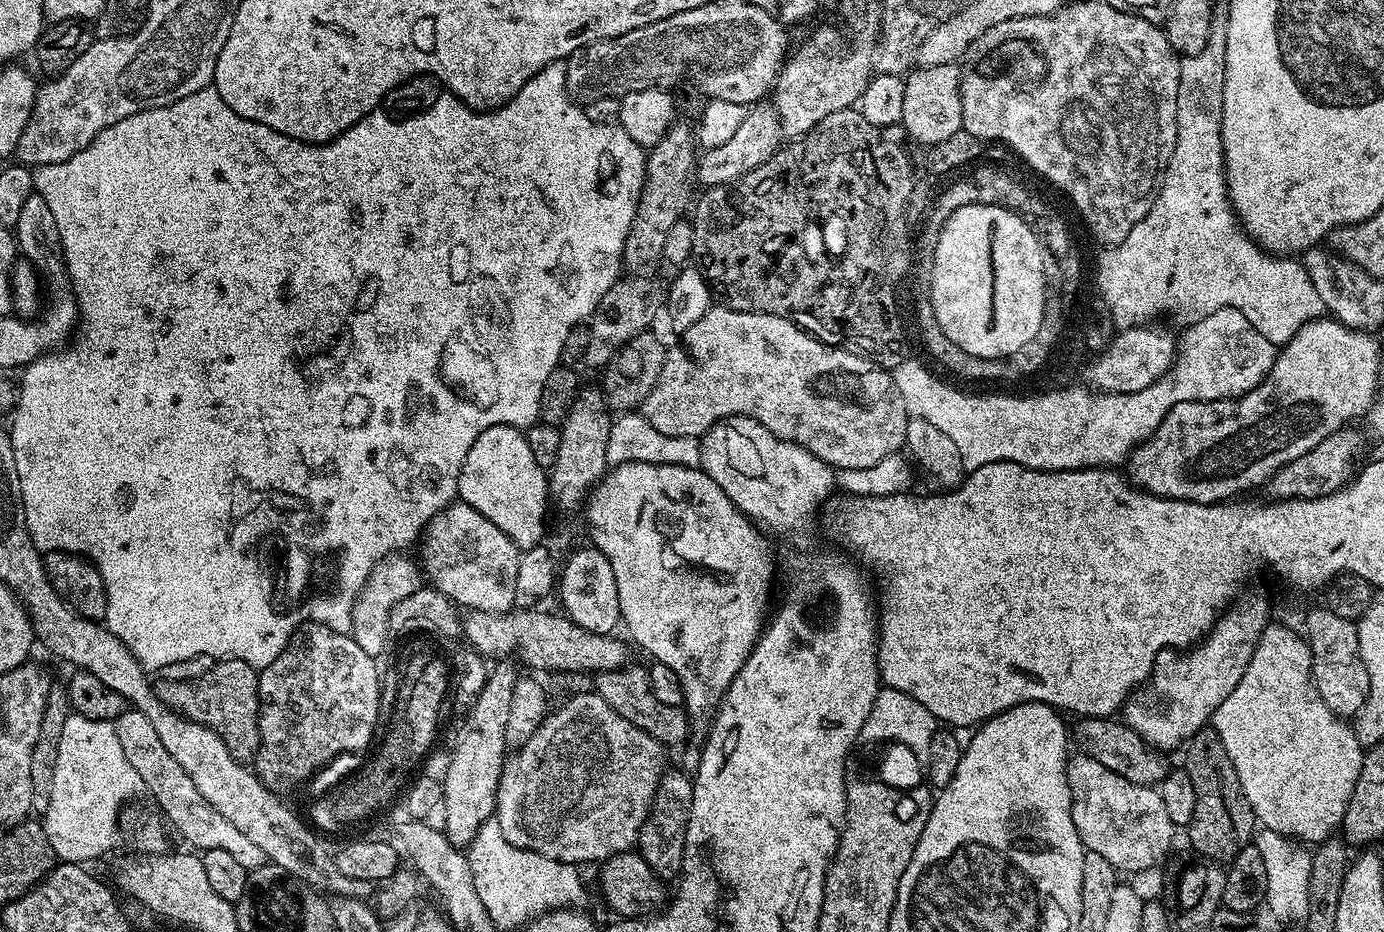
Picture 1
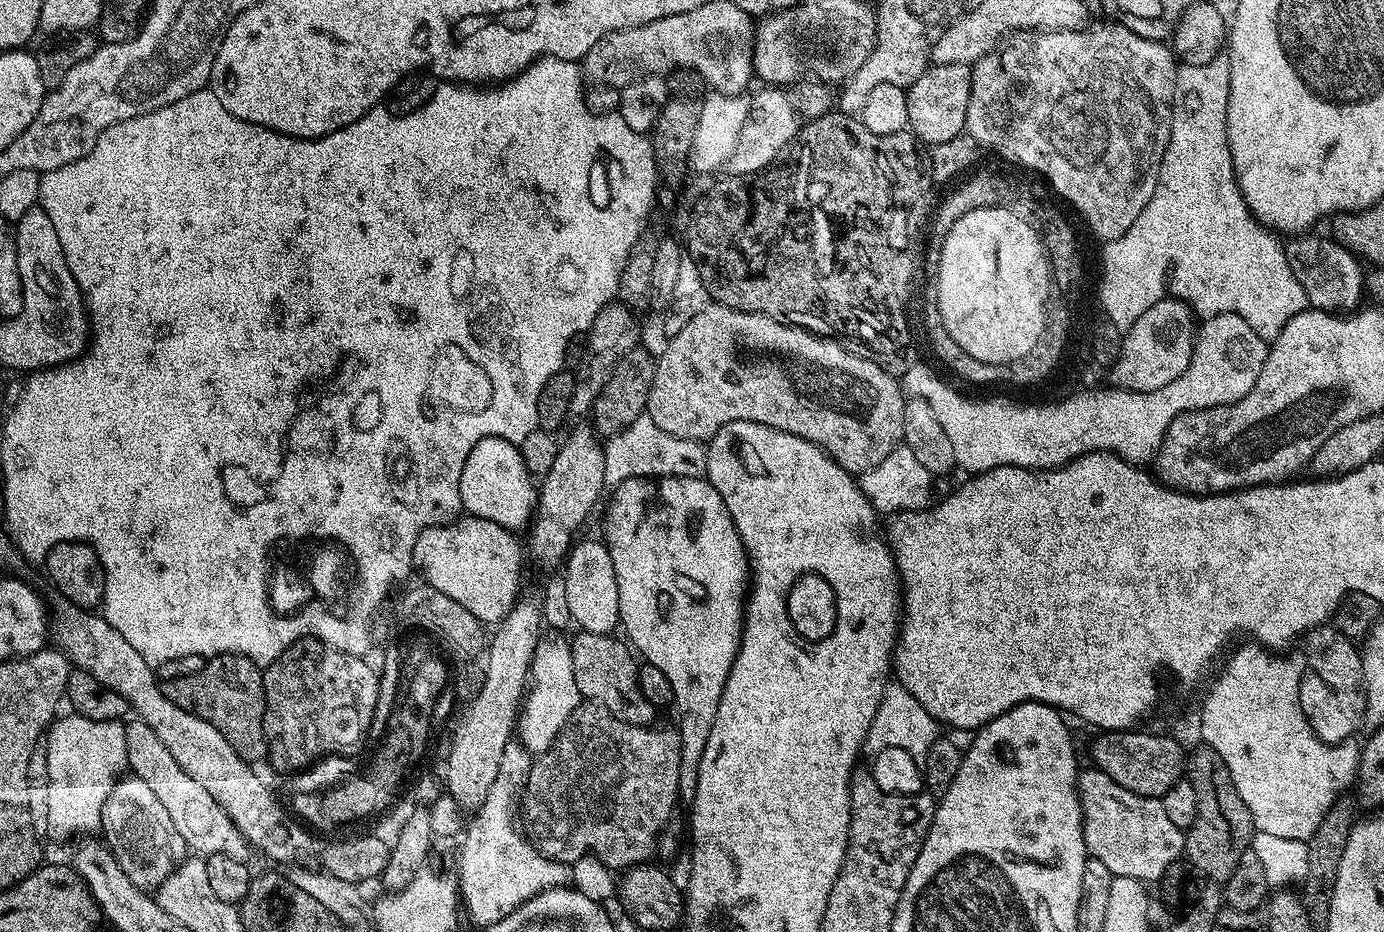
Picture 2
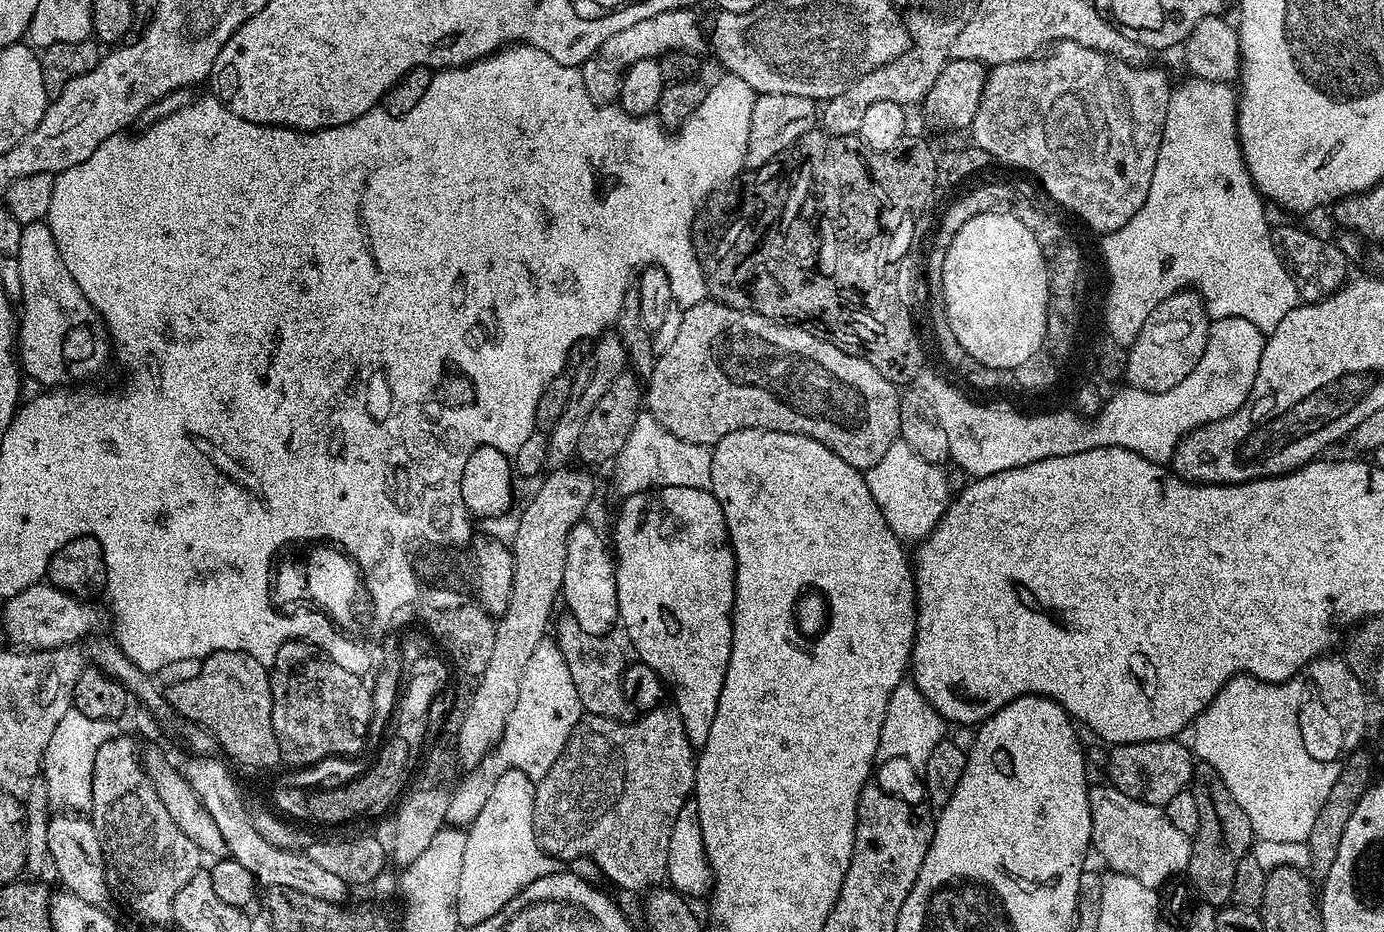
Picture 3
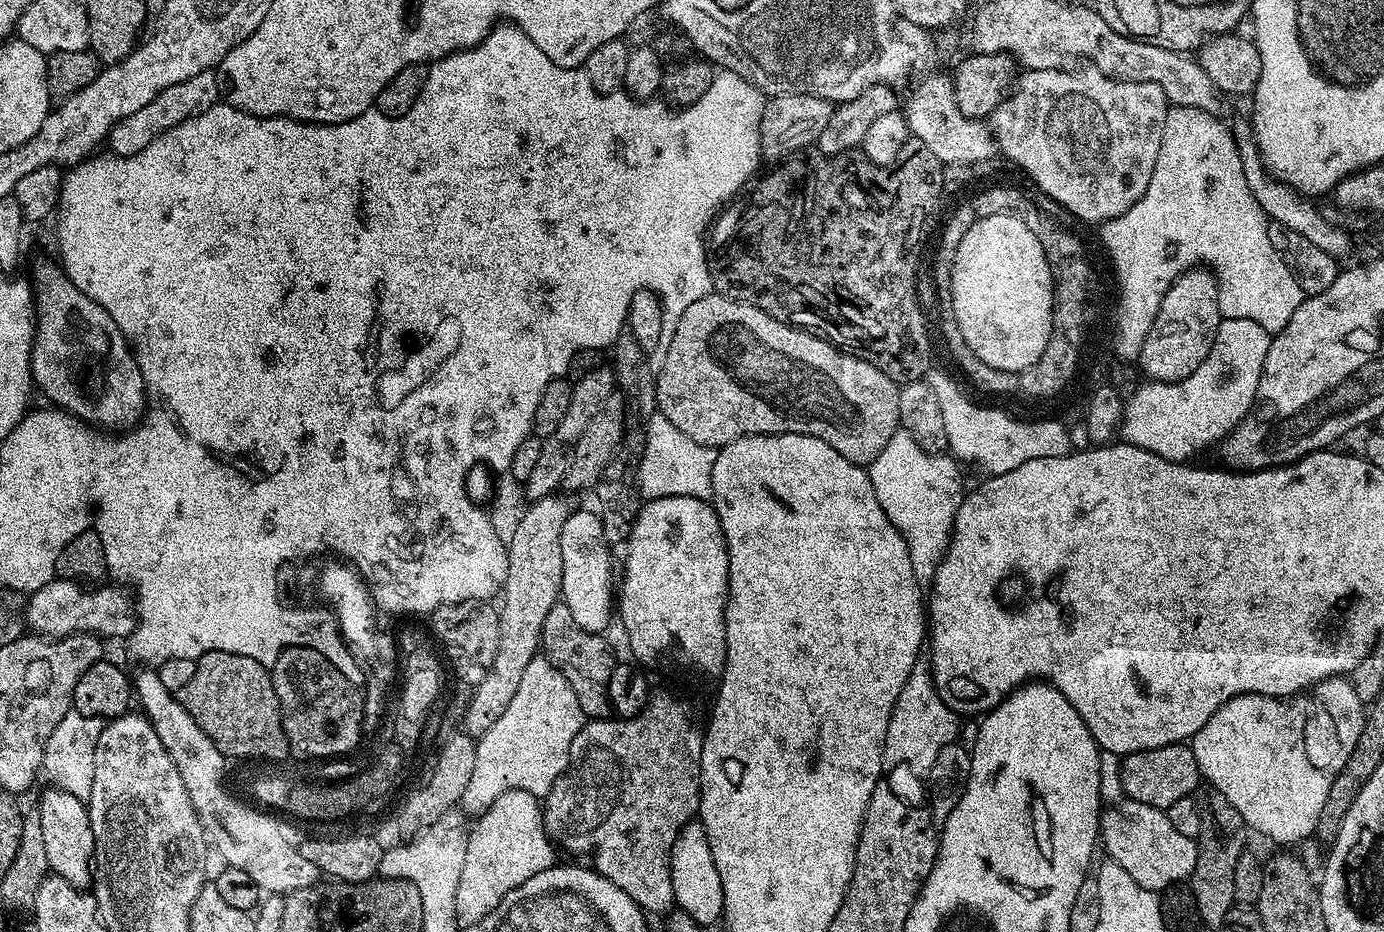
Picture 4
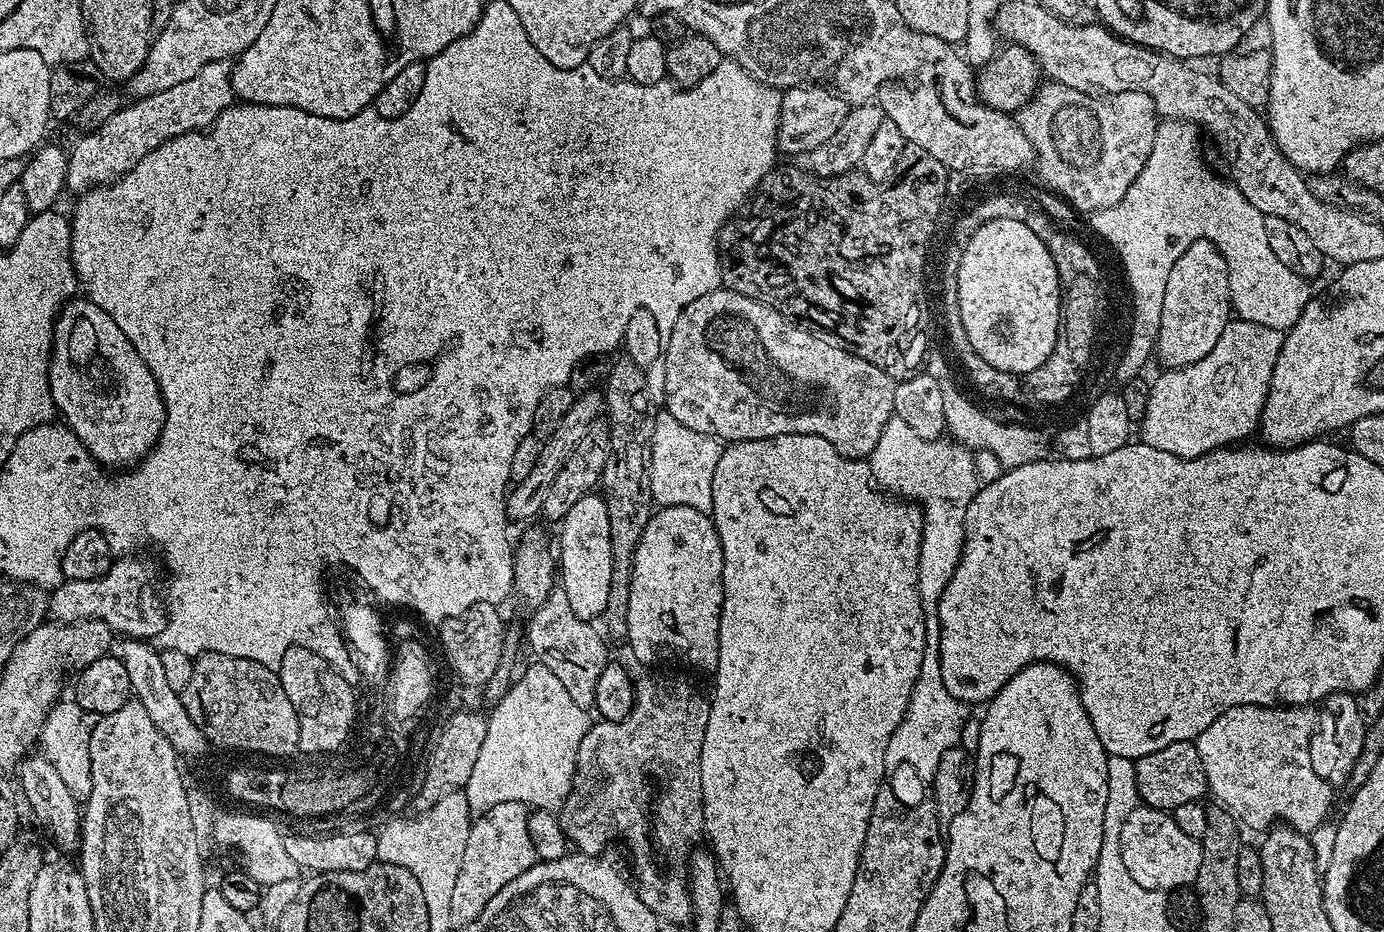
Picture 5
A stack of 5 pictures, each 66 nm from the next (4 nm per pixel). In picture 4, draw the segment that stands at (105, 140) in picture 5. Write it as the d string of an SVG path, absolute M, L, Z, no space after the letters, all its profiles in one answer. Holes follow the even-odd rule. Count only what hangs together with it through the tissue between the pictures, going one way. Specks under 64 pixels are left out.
M212 70L194 74L194 78L190 78L186 82L178 82L178 86L166 86L166 90L159 92L154 98L154 102L142 106L142 110L134 110L134 114L130 114L130 118L122 118L122 122L118 122L112 127L112 132L106 141L107 147L112 147L109 149L118 156L138 154L166 130L178 126L183 120L188 120L196 113L203 112L204 109L217 103L220 95L220 81L217 73Z

